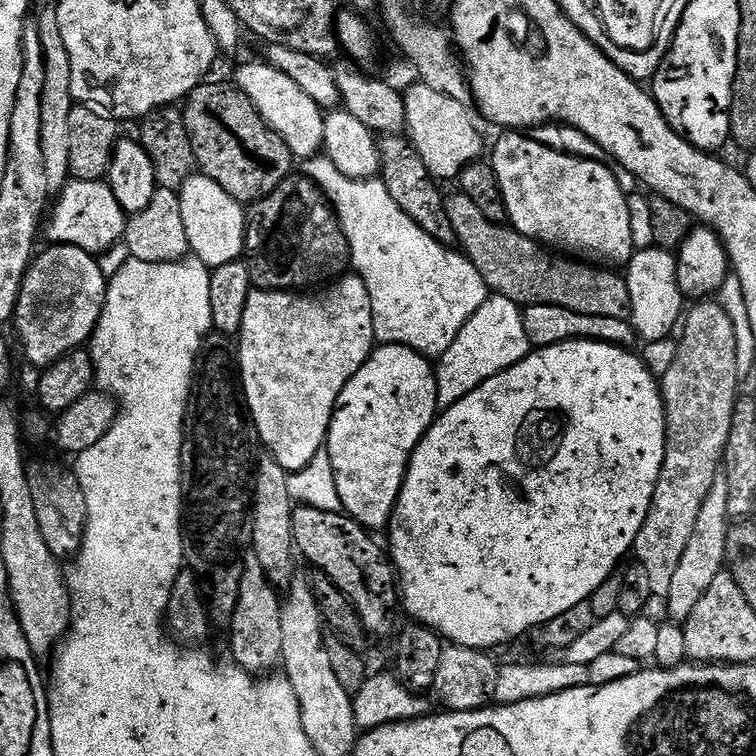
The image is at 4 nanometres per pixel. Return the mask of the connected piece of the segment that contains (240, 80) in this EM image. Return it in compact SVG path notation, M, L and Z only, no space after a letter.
M267 62L244 64L237 70L234 84L256 107L256 113L284 139L286 146L290 146L297 161L307 162L325 147L325 113L314 102L314 98L303 92L285 72Z

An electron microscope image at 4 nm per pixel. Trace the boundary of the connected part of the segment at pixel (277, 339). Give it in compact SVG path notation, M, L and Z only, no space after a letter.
M345 274L339 277L331 286L317 292L320 292L317 296L308 296L312 294L297 294L292 290L252 291L250 298L246 302L246 314L242 314L242 326L238 337L240 376L244 380L244 393L248 399L248 409L252 411L252 422L256 425L256 436L261 445L265 444L268 447L267 455L276 460L278 466L282 466L282 470L286 470L288 473L302 471L304 467L313 464L317 457L321 455L328 439L328 427L332 421L338 398L342 394L346 382L350 382L350 378L354 378L354 374L358 374L358 370L368 360L368 355L377 343L374 318L372 317L372 303L370 302L370 290L366 290L366 282L362 282L360 276Z

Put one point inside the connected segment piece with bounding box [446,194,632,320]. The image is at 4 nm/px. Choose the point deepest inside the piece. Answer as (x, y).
(514, 266)

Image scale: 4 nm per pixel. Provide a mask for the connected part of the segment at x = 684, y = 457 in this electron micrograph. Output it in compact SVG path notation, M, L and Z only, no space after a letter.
M714 300L699 301L691 308L683 321L683 338L678 342L679 359L660 382L667 420L666 454L650 514L646 514L634 545L635 563L646 570L650 590L656 598L670 594L670 581L674 570L678 570L678 562L682 562L682 554L686 554L686 542L694 534L698 513L710 494L710 486L721 475L740 387L736 374L736 336L730 316Z

